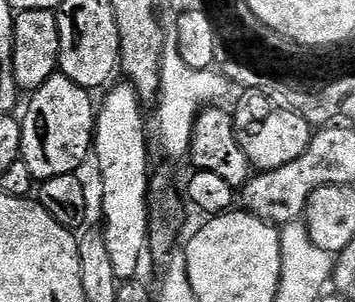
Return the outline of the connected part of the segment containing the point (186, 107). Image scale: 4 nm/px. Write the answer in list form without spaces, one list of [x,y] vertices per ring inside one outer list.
[[[176,30],[165,32],[165,56],[161,58],[161,94],[155,100],[157,106],[157,139],[161,147],[173,159],[185,159],[191,145],[191,133],[195,127],[198,111],[203,105],[213,105],[220,95],[231,90],[231,83],[217,69],[196,71],[179,57]]]

